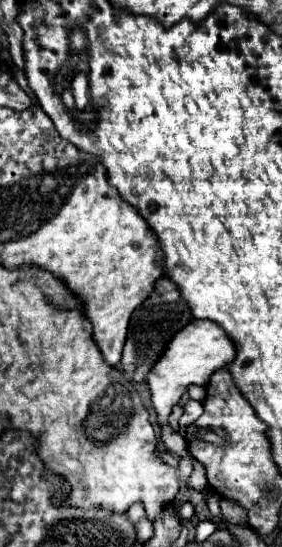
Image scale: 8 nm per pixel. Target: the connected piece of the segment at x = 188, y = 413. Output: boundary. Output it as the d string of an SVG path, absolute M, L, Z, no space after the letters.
M187 399L185 405L183 405L183 417L179 419L179 425L187 427L191 423L197 421L197 417L203 413L203 405L199 401L193 401L193 399Z

